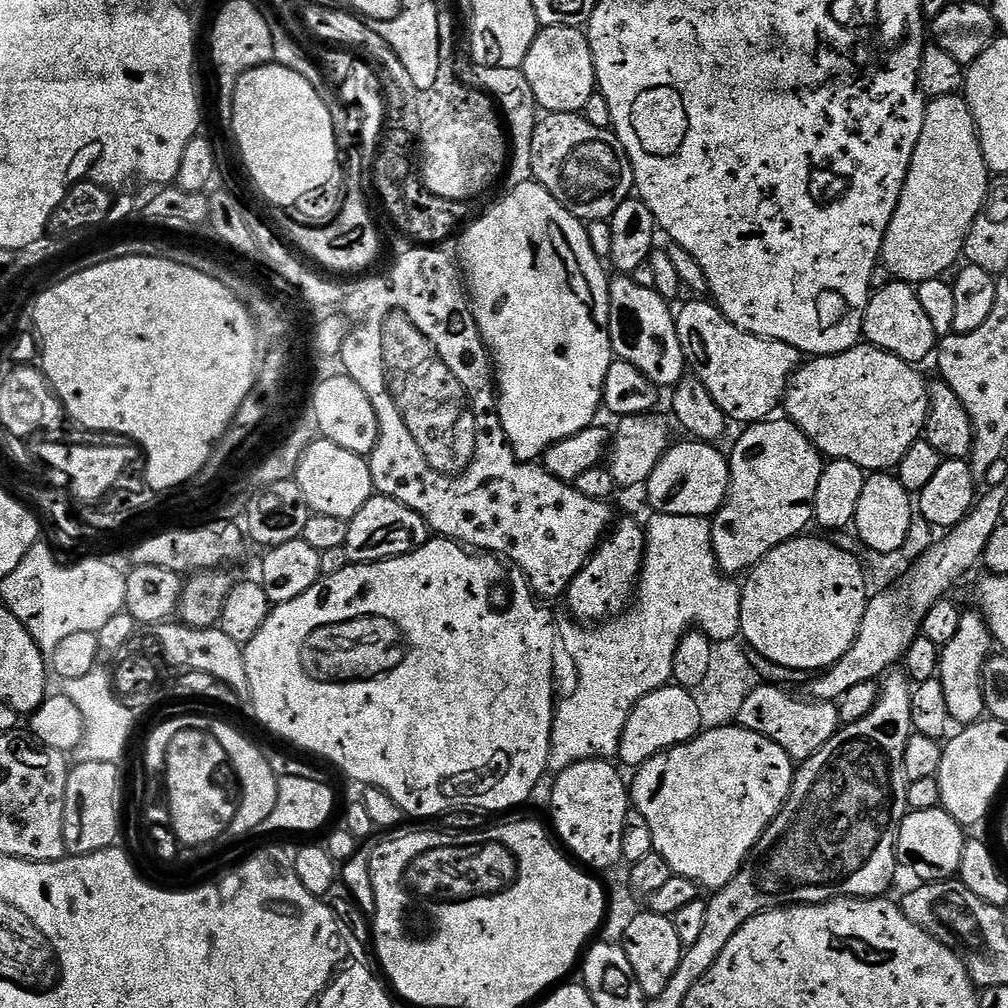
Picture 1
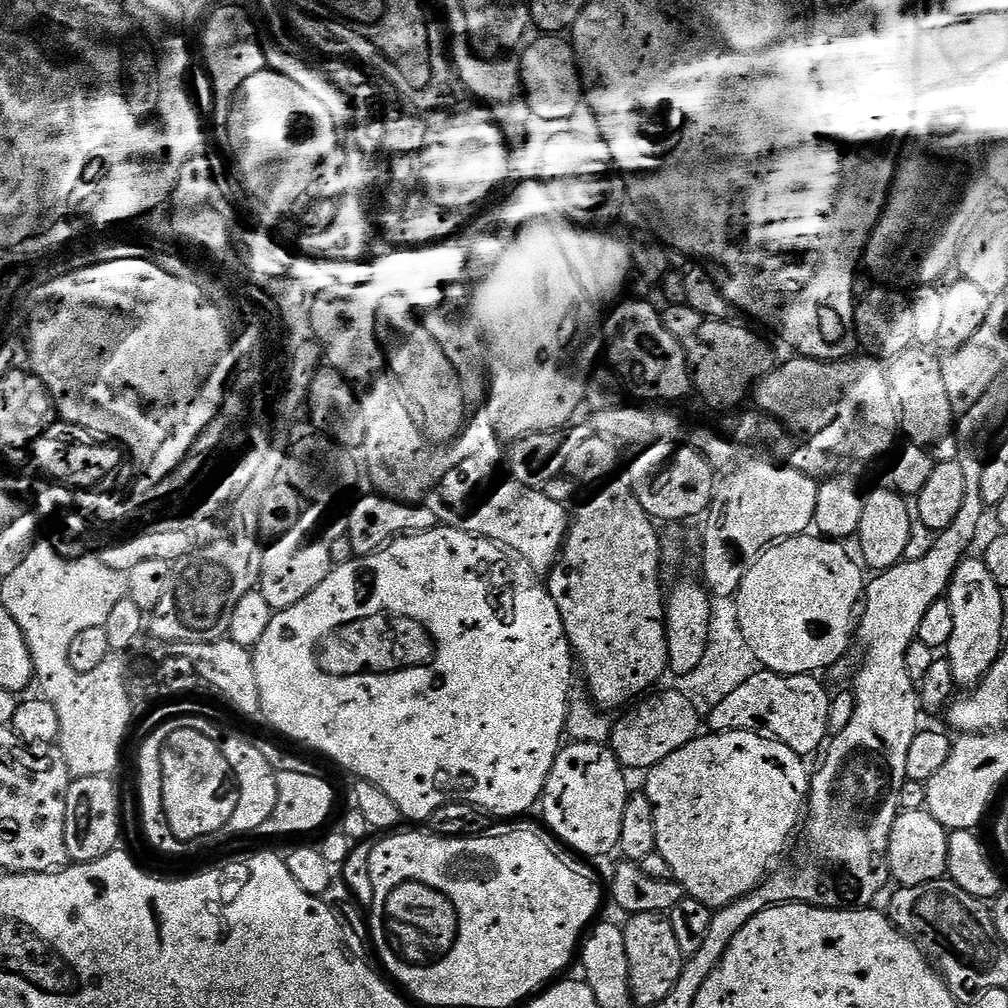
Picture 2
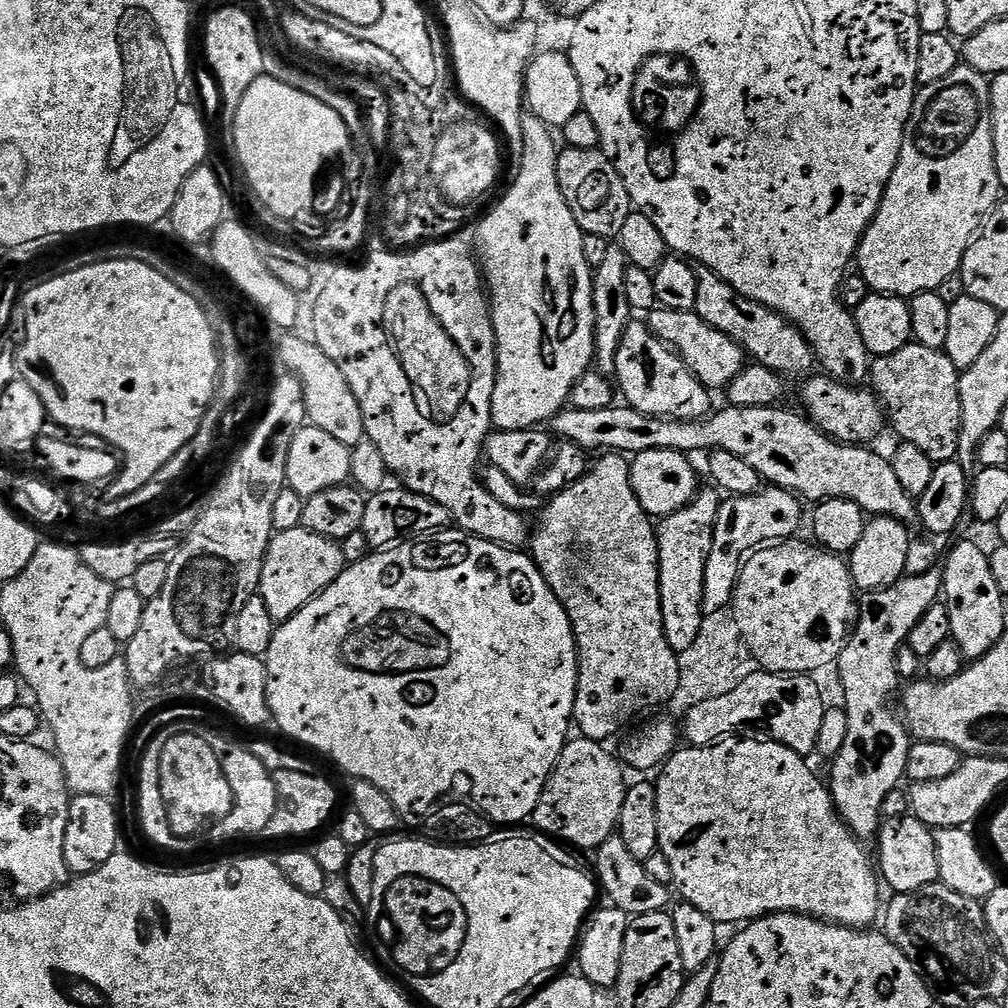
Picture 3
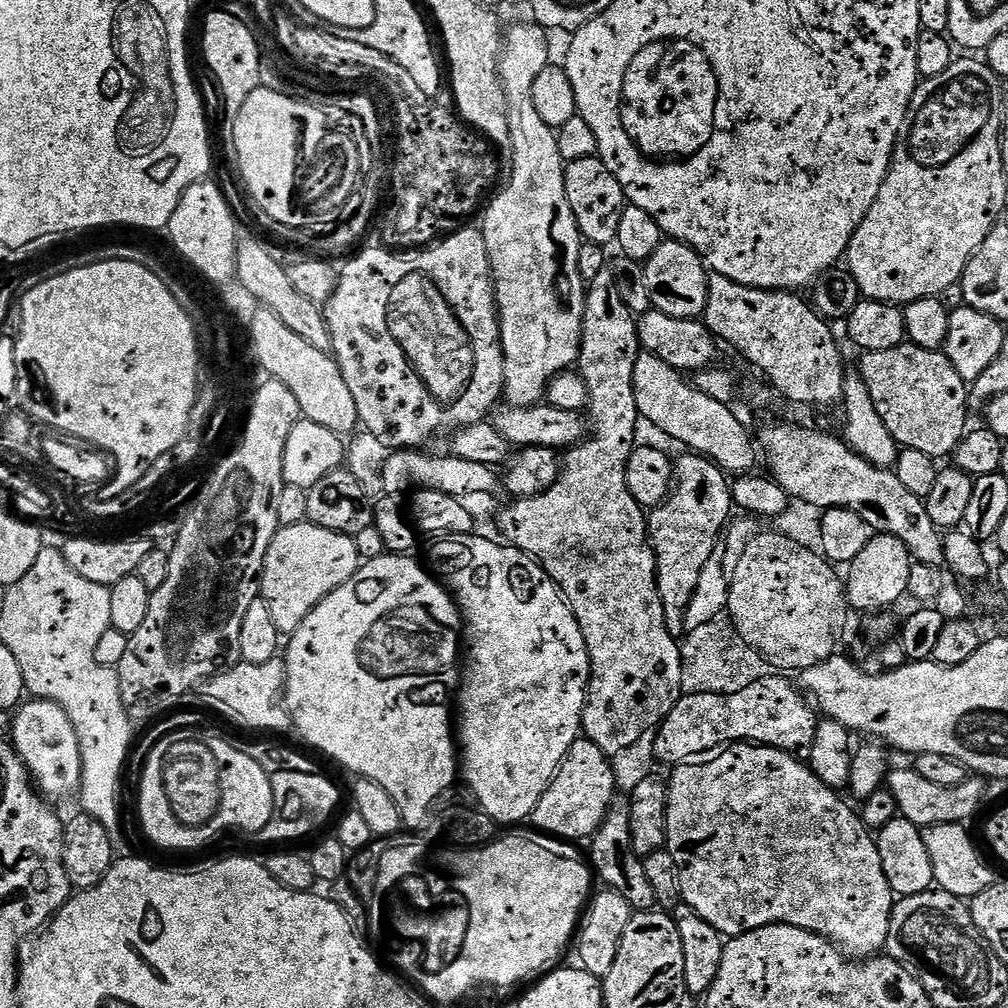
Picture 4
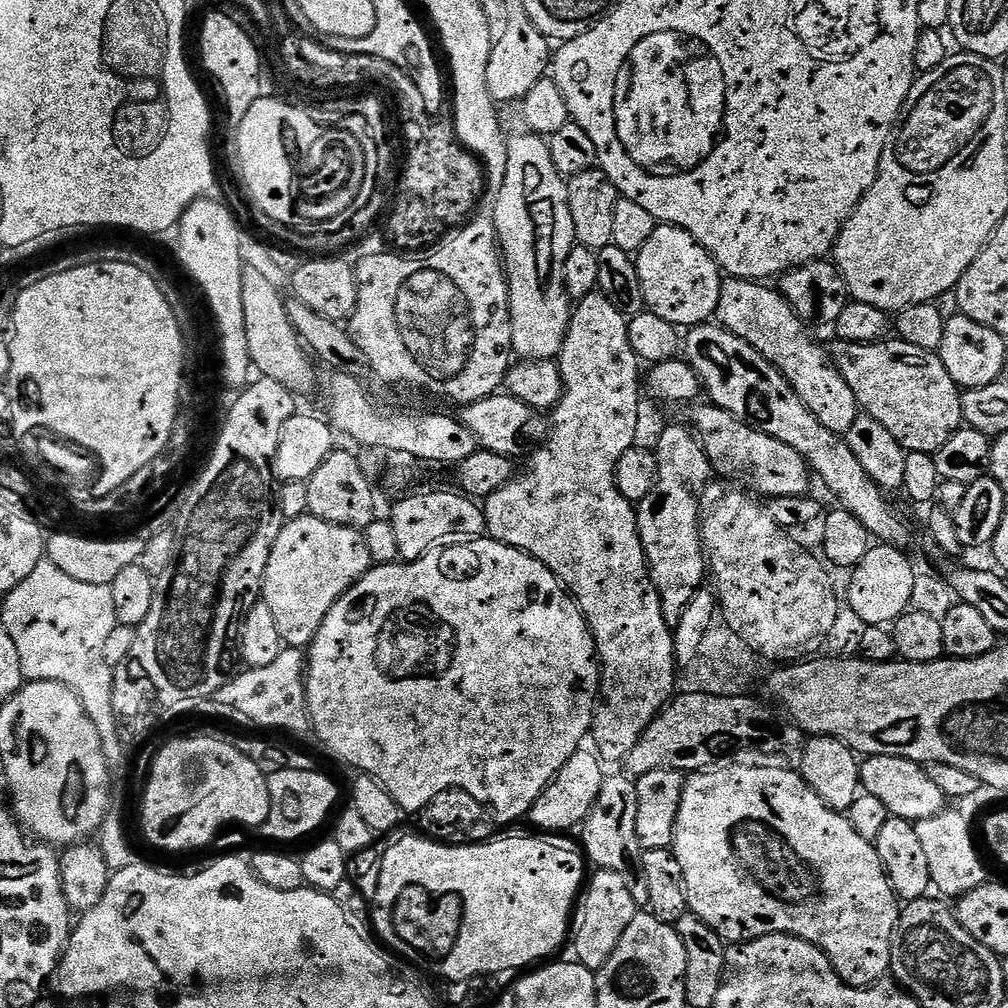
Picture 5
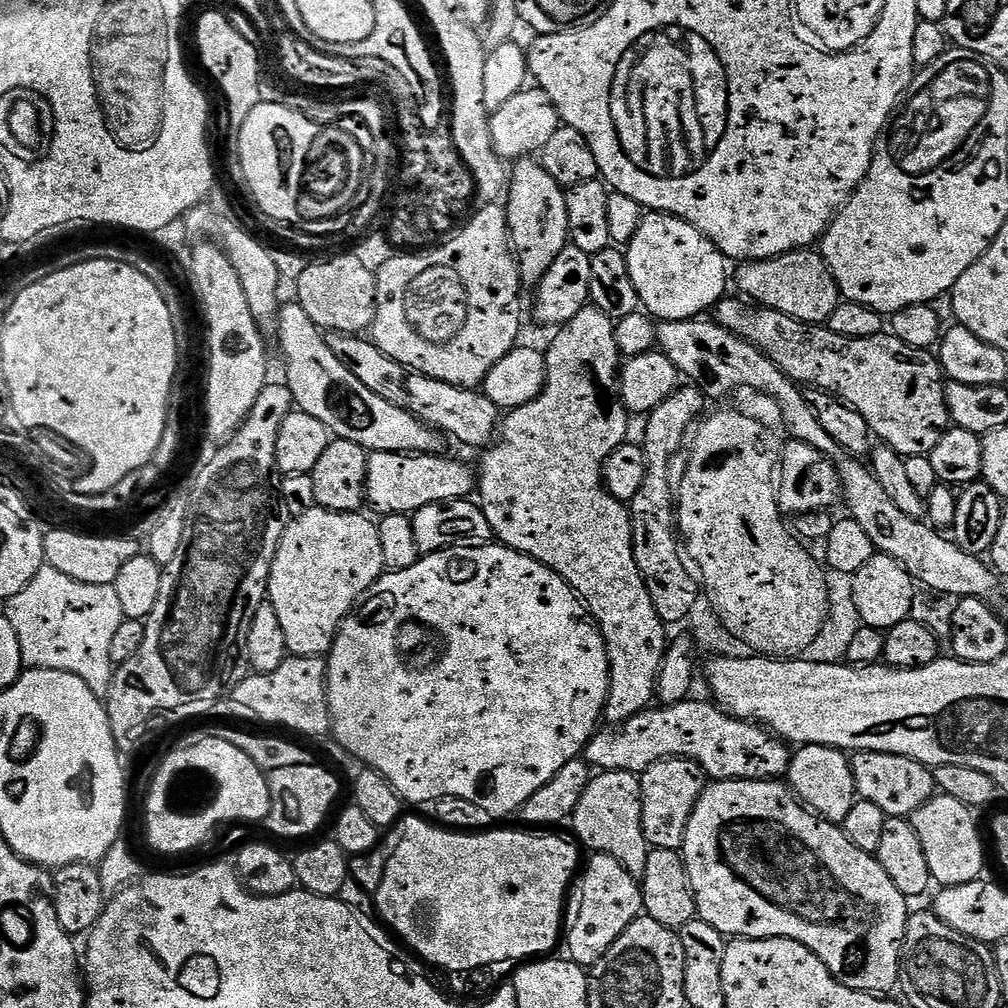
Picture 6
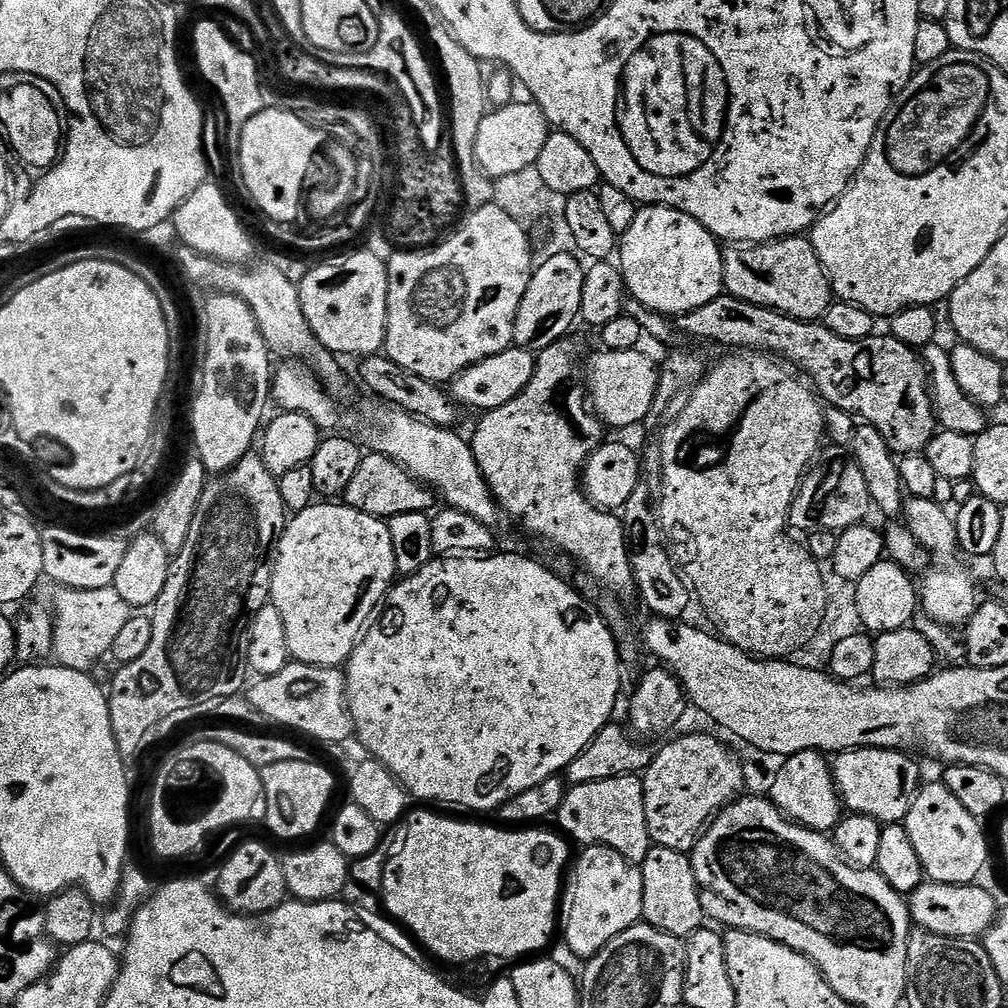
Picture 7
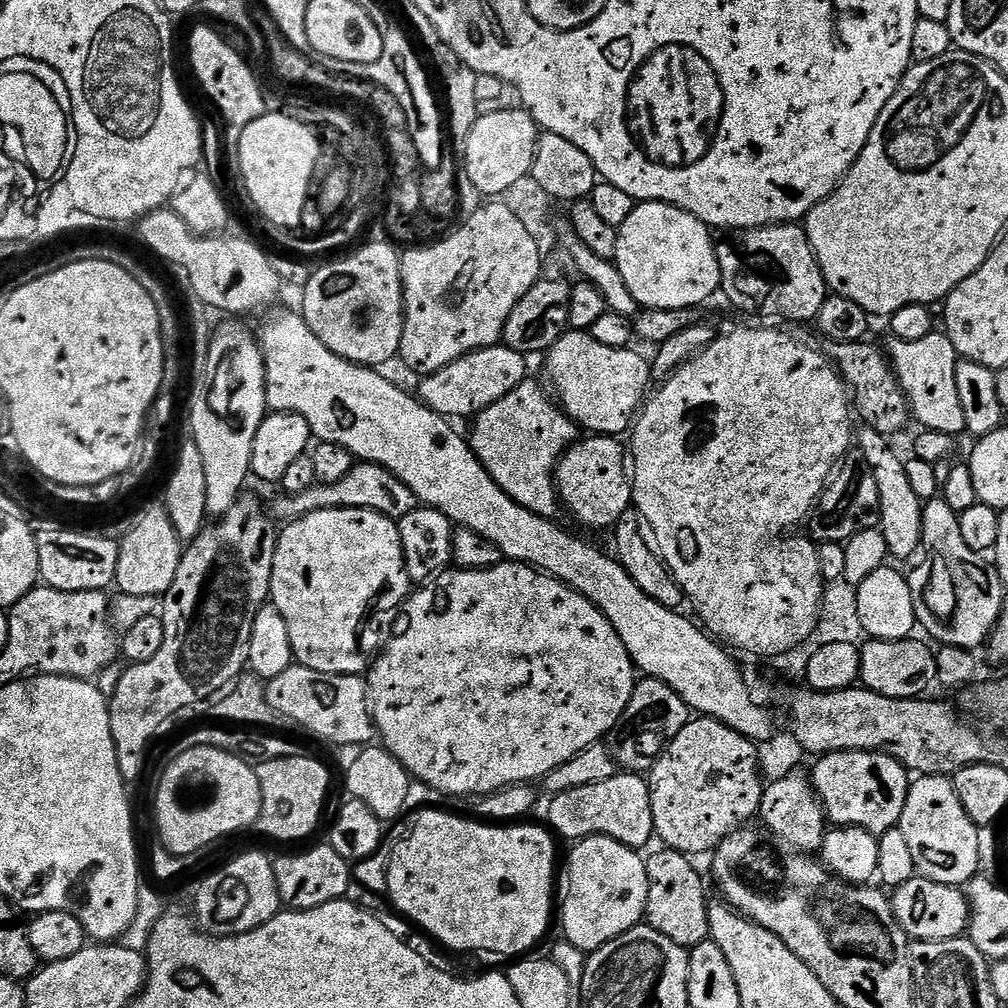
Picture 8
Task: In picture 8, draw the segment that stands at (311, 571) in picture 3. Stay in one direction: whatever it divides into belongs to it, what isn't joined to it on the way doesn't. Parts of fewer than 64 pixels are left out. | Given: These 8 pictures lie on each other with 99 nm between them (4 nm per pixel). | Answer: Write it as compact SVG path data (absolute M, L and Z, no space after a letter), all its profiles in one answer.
M331 508L330 510L318 510L314 514L306 514L301 520L293 520L285 523L279 529L276 538L276 553L274 554L274 570L272 571L272 591L270 602L286 618L286 630L290 633L290 646L295 663L306 666L310 670L318 670L322 674L342 674L343 676L358 676L367 673L370 667L369 657L364 657L360 649L360 627L368 616L371 608L377 608L380 612L388 612L399 609L410 595L410 581L404 551L402 550L402 538L400 537L400 526L395 520L370 510L361 508Z

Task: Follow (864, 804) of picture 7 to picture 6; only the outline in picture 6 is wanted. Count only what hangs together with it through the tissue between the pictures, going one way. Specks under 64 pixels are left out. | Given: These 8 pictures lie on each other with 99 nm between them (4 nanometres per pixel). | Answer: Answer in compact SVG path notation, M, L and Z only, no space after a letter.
M858 752L851 762L859 799L874 802L887 816L911 817L934 795L933 773L917 760L885 752Z

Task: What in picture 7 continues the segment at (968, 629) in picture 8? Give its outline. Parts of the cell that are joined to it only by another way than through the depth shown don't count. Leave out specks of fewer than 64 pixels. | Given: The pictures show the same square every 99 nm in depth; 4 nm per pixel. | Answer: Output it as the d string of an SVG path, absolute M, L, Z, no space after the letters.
M908 496L904 502L902 523L914 534L914 538L930 557L930 563L922 576L924 581L918 584L918 604L923 615L934 618L934 622L939 624L963 626L982 602L982 596L976 593L976 584L967 566L963 564L965 561L956 543L956 521L950 512L948 516L947 511L947 507L941 506L934 499Z

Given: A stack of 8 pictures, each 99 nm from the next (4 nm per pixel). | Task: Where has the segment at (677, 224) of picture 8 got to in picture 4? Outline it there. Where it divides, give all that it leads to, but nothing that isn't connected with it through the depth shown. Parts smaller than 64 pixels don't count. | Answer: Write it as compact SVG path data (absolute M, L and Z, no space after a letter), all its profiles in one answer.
M668 238L654 250L649 260L643 261L646 274L646 290L650 290L652 307L670 318L695 320L703 317L706 310L709 269L704 259L693 248L682 242Z

